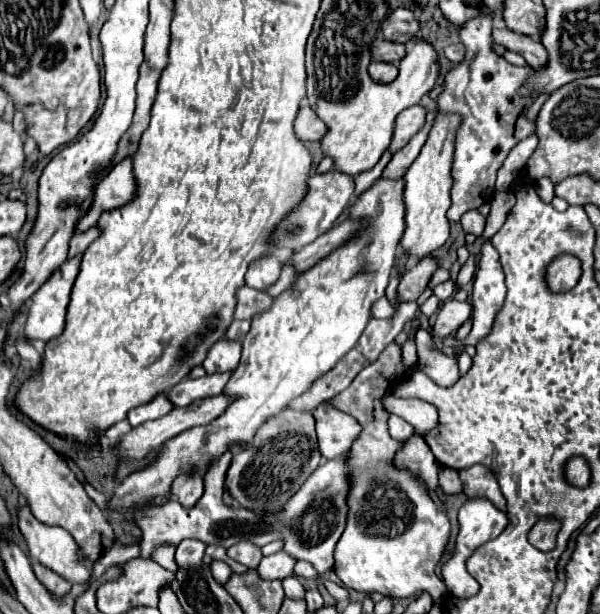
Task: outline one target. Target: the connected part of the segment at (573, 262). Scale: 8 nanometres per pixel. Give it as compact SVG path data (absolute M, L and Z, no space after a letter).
M563 253L555 257L545 269L545 283L551 285L553 293L569 291L581 277L581 261L575 255Z

